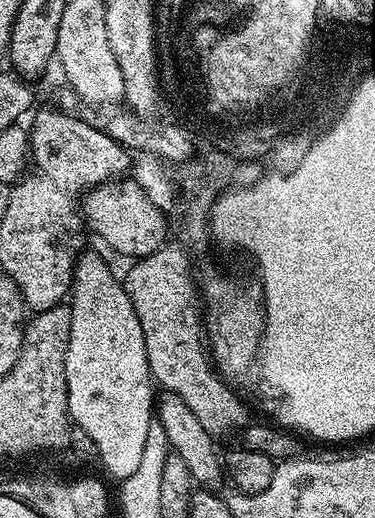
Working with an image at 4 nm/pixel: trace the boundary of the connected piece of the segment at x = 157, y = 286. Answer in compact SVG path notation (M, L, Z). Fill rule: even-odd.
M169 242L162 245L159 251L140 257L132 264L134 265L129 272L123 276L122 284L125 293L131 298L136 317L143 329L144 349L147 350L150 376L160 387L163 386L164 391L174 392L183 398L208 433L220 436L223 432L244 425L247 417L241 402L242 397L216 372L206 352L203 343L200 295L194 283L185 249L175 242Z

